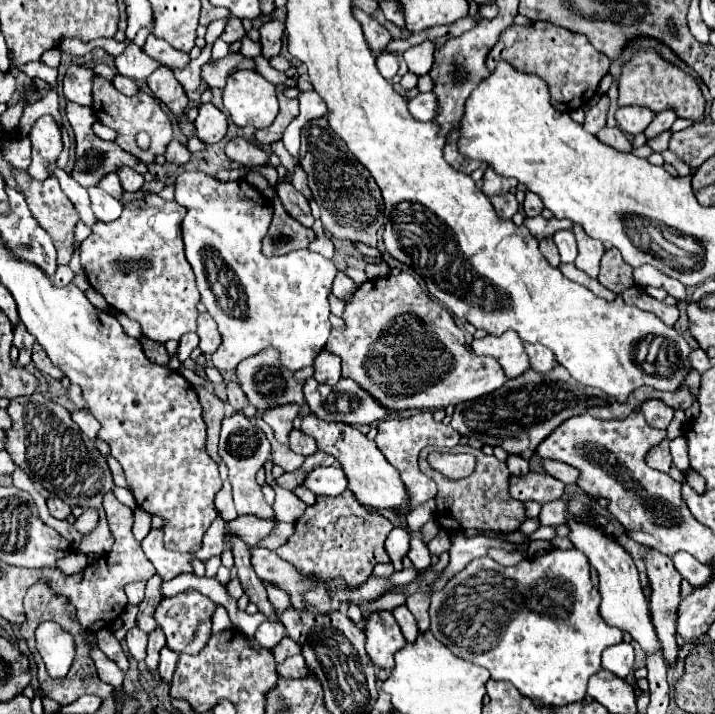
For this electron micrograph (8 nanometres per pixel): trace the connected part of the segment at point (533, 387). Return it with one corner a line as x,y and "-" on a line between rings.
556,366
554,370
546,374
538,374
534,370
526,370
522,376
508,380
498,392
490,392
490,396
482,396
478,400
470,400
466,404
458,404
452,414
452,428
458,430
462,436
478,438
484,444
490,446
502,446
508,454
516,454
522,458
530,458
538,444
562,424
562,420
568,420
570,416
590,414
594,418
612,420
612,418
626,418
634,408
638,408
644,400
662,400
674,410
686,410
694,402
694,396
688,392
686,386
682,386
678,392
658,392
652,388
638,388
634,390
626,402
616,404
616,400
610,400
606,392
588,388
584,384
578,384
562,366

